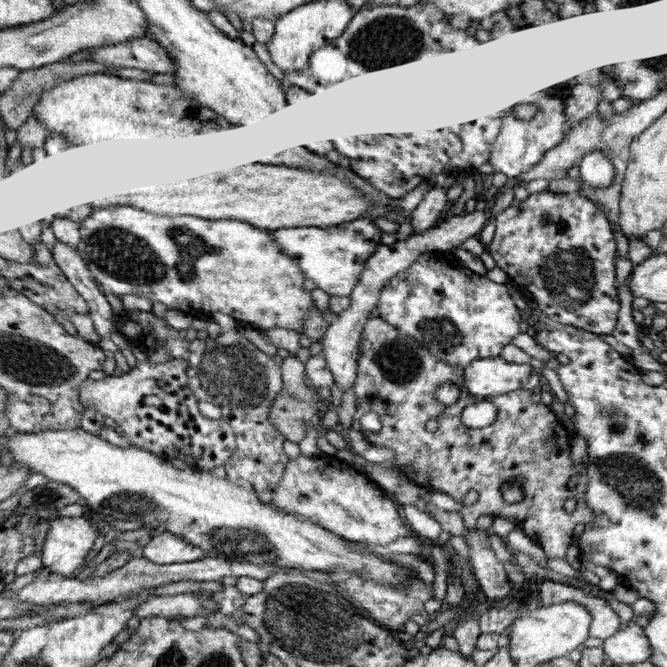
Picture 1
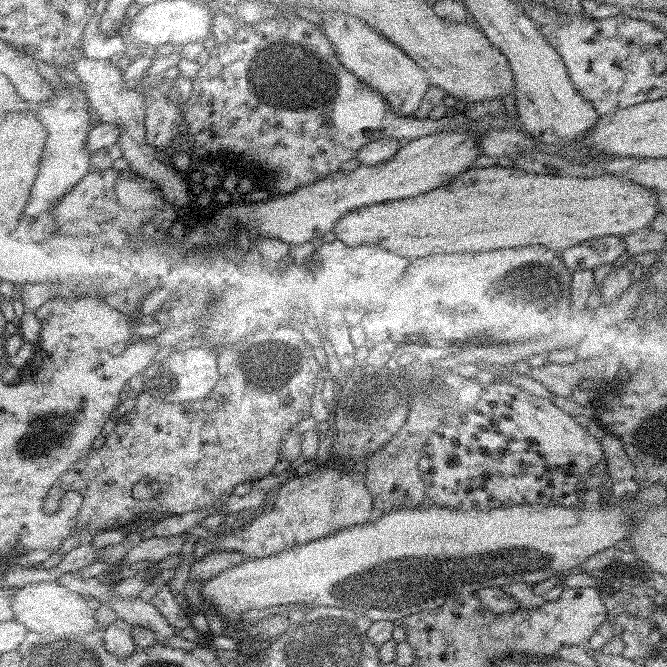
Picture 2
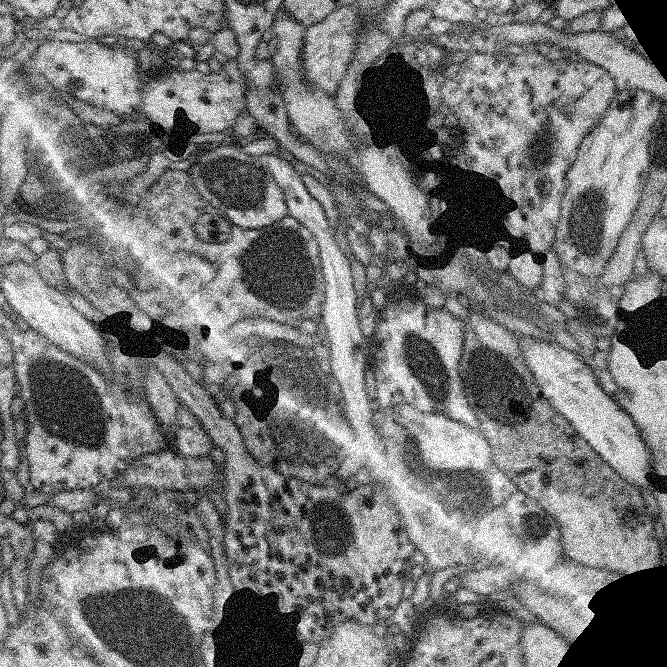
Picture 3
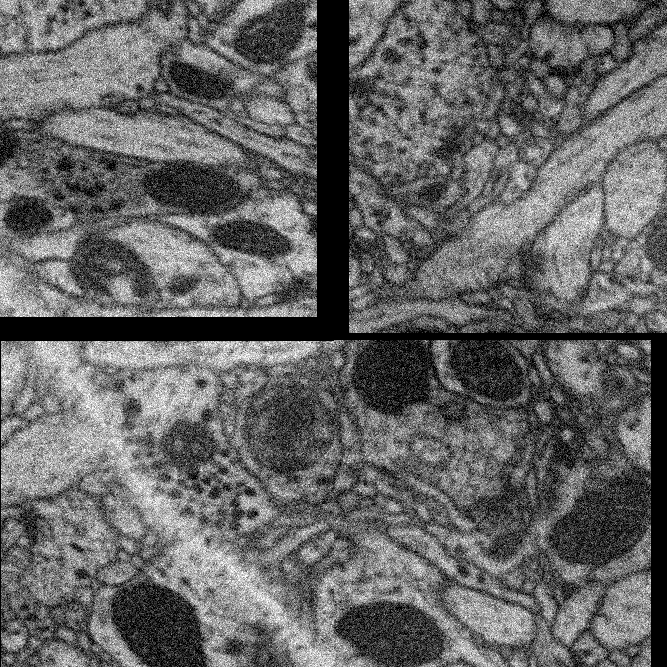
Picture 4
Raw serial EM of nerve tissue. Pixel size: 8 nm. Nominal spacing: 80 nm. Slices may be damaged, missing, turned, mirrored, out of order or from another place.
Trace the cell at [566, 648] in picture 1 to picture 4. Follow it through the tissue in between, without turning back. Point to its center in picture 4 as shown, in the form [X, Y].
[631, 610]

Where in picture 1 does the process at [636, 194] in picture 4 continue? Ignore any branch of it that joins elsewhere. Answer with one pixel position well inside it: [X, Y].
[662, 164]

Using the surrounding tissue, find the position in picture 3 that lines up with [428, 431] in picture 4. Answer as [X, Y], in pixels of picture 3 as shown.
[207, 260]

